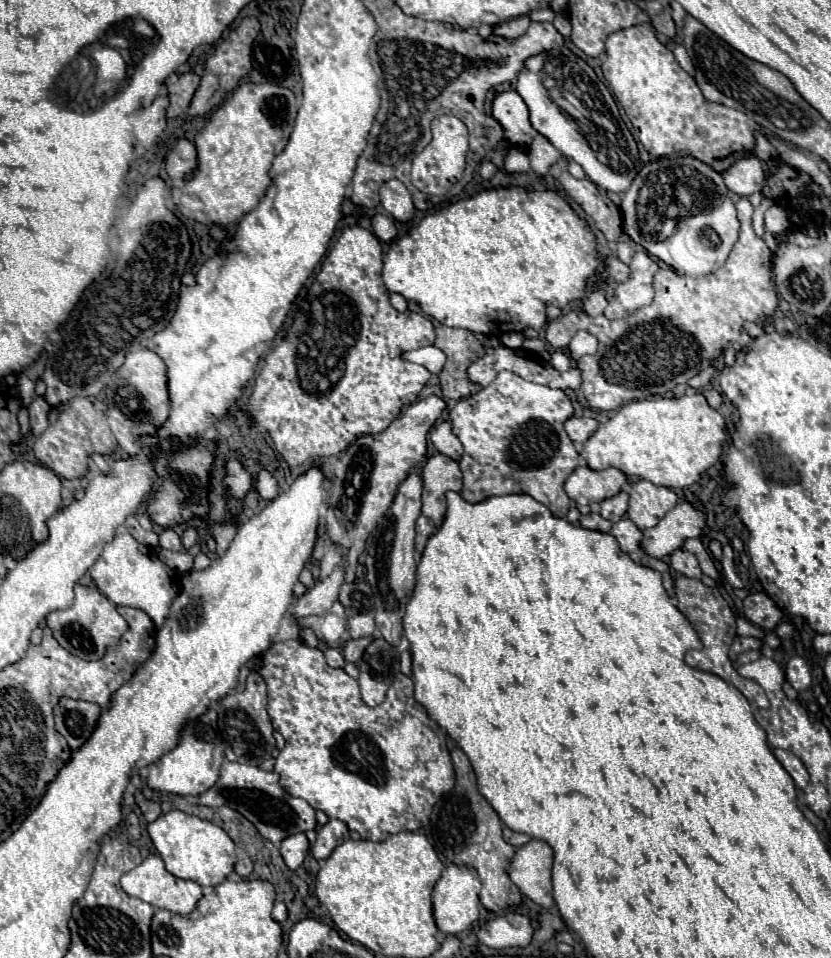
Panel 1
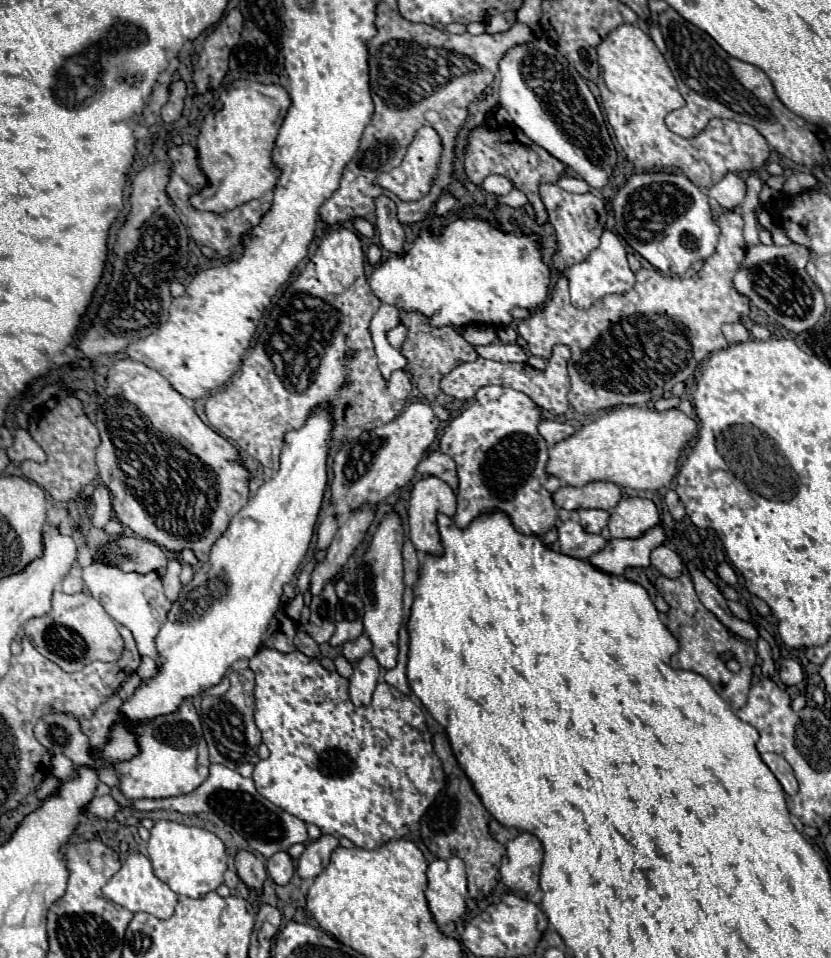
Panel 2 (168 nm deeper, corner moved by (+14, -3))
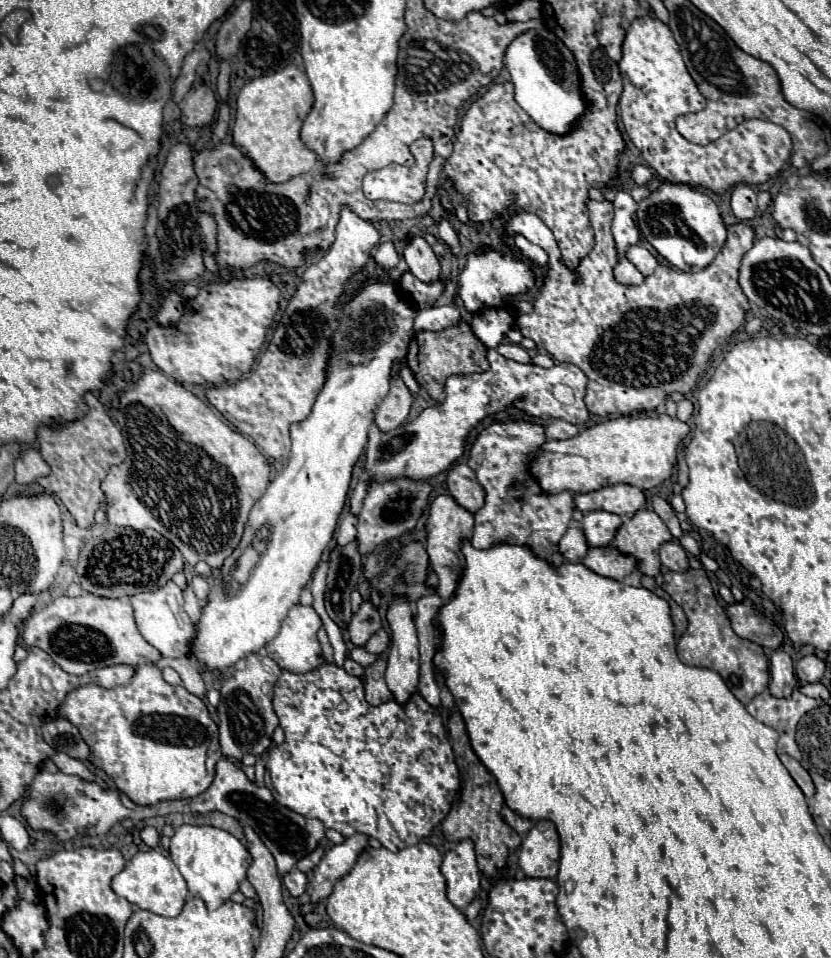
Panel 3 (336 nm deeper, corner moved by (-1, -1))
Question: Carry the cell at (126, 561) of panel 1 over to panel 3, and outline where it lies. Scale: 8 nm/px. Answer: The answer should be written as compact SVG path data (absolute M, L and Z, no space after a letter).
M169 581L165 587L151 591L151 593L139 593L131 597L133 609L135 609L135 621L145 637L147 643L151 643L163 657L183 657L191 653L191 641L195 637L195 627L189 621L187 613L183 613L183 595L181 589Z

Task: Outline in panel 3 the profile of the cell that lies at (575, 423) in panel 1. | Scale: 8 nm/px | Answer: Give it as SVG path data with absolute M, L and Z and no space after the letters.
M555 419L551 421L547 427L545 427L545 435L547 439L571 439L579 433L579 427L577 425L571 425L567 421L561 421L561 419Z

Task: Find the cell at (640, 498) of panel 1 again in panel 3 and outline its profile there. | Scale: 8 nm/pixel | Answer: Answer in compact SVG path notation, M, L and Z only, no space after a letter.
M641 509L619 527L615 545L623 555L631 555L635 559L637 571L649 577L657 577L661 569L659 545L671 539L673 535L659 519L659 515L655 511Z

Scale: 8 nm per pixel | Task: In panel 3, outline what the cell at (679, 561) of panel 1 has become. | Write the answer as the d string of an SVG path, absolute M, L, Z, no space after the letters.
M669 541L669 543L663 543L659 547L659 557L661 557L661 563L671 569L671 571L687 571L689 569L689 559L687 559L687 553L685 549L677 543L677 541Z

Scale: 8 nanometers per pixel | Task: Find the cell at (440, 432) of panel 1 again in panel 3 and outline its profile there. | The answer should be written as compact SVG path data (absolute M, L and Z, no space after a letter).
M455 465L447 475L449 493L463 509L475 513L479 507L483 507L483 487L479 487L479 481L475 477L475 471L469 465Z

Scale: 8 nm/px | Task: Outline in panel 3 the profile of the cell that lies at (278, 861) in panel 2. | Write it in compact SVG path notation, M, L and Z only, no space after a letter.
M295 867L291 873L287 873L287 875L283 877L283 885L287 887L287 891L289 891L293 897L299 897L299 895L305 893L307 875Z

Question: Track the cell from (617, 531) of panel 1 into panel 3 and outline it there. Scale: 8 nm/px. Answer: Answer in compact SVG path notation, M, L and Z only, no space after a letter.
M571 527L563 535L563 539L559 541L557 547L559 547L559 553L565 557L565 561L569 561L569 563L579 563L589 549L587 541L585 541L585 535L579 527Z

